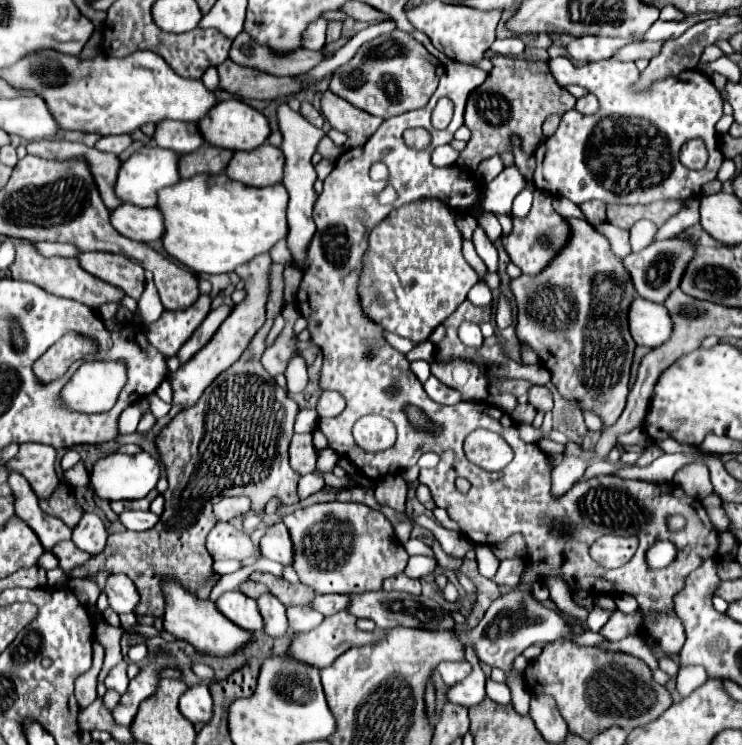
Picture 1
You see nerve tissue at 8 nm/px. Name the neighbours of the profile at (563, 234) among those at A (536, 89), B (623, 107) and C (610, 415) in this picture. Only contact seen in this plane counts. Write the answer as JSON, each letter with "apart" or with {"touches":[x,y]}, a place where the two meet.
{"A":"apart","B":{"touches":[545,191]},"C":{"touches":[556,253]}}

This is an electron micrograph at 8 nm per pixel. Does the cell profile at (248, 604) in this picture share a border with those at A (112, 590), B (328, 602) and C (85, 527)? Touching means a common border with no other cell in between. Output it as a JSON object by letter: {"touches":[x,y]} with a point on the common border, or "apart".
{"A":"apart","B":"apart","C":"apart"}

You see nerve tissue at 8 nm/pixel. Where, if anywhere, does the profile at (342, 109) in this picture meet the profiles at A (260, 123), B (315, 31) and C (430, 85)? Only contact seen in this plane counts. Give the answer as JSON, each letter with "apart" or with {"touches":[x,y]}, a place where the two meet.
{"A":"apart","B":"apart","C":{"touches":[355,105]}}

